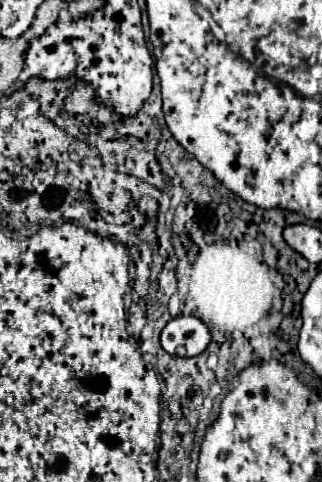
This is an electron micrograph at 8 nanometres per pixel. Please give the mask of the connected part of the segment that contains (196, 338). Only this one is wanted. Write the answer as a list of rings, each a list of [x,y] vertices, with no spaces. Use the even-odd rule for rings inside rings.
[[[176,316],[160,334],[162,348],[172,356],[198,356],[206,350],[208,342],[210,332],[196,316]]]

